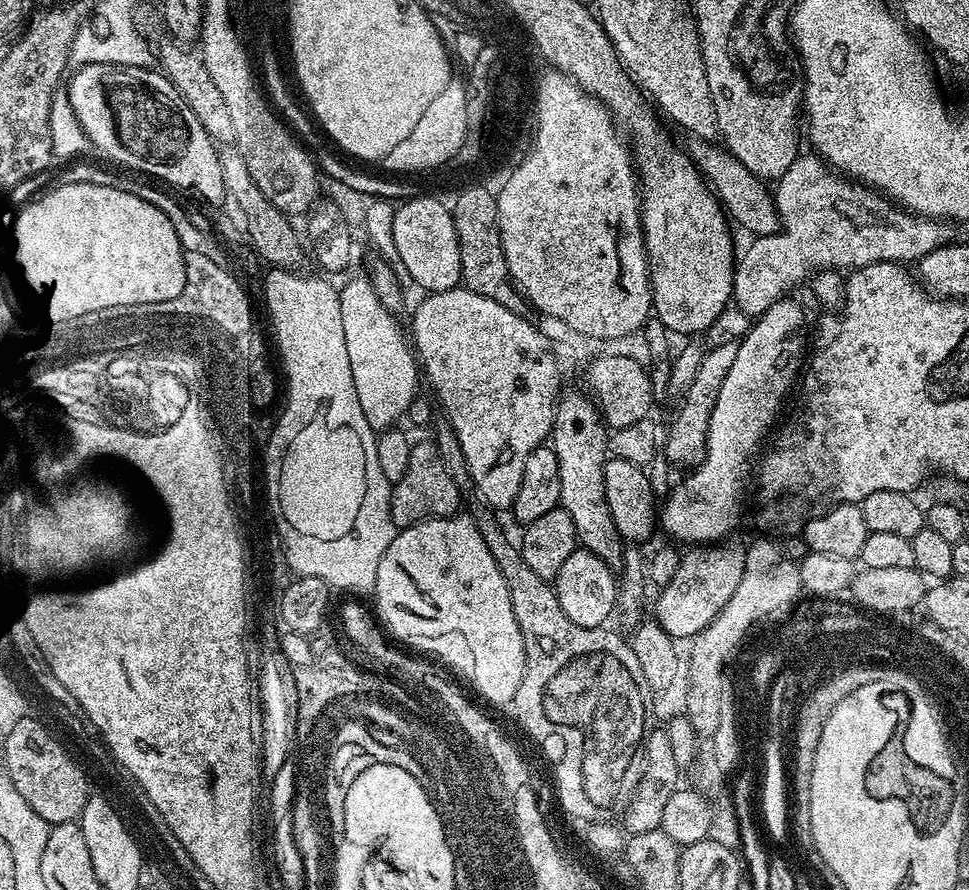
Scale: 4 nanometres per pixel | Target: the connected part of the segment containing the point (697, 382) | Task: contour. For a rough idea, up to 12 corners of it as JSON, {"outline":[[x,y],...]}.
{"outline":[[739,343],[709,347],[662,449],[691,470],[704,460],[718,390]]}

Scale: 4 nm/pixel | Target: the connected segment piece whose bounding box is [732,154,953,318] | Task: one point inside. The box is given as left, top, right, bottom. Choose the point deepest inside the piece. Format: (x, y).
(827, 220)

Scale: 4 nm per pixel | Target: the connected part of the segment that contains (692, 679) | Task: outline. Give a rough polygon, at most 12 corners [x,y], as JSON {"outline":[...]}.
{"outline":[[749,543],[734,598],[691,641],[688,709],[716,725],[721,665],[744,628],[795,605],[799,567]]}

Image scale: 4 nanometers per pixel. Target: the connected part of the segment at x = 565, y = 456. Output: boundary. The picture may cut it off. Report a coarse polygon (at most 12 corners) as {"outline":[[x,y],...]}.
{"outline":[[565,391],[550,447],[579,547],[620,570],[604,477],[610,429]]}

